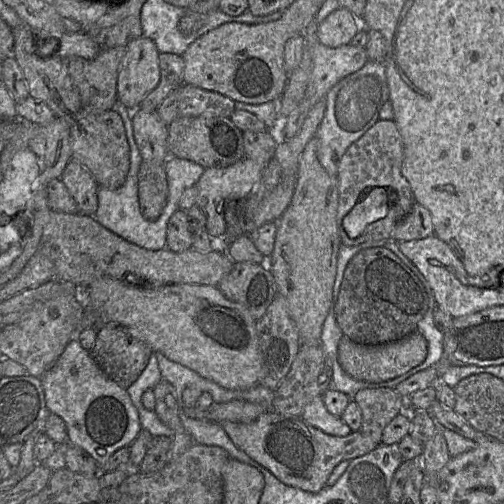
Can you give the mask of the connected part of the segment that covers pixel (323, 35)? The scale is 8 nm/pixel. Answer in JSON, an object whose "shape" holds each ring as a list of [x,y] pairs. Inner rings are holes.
{"shape":[[[340,7],[330,13],[318,26],[317,39],[328,47],[349,44],[356,33],[365,28],[347,8]]]}

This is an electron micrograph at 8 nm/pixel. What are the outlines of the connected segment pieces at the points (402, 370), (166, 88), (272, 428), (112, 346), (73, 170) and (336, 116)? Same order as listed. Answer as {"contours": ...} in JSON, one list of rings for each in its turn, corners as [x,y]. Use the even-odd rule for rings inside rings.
{"contours":[[[[418,331],[401,340],[376,346],[361,345],[343,336],[338,345],[338,361],[342,369],[352,378],[380,383],[399,377],[422,364],[427,352],[427,340]]],[[[159,54],[160,80],[158,85],[143,99],[139,107],[145,111],[157,111],[163,100],[184,84],[184,60],[182,55]]],[[[267,410],[251,423],[220,423],[237,448],[269,470],[283,484],[317,493],[327,485],[333,469],[342,461],[351,461],[373,451],[378,445],[361,432],[345,437],[332,436],[309,425],[302,417],[285,417]]],[[[119,323],[98,325],[97,338],[90,351],[108,378],[127,389],[148,364],[151,348]]],[[[71,158],[60,180],[76,201],[79,213],[94,216],[98,209],[99,185],[83,165]]],[[[370,61],[358,71],[344,77],[327,93],[324,118],[318,128],[318,159],[326,172],[338,176],[338,165],[349,146],[380,120],[380,111],[389,100],[386,67]]]]}

